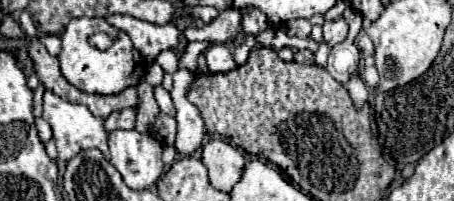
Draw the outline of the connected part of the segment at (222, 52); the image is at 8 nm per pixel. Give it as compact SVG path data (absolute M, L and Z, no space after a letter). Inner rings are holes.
M224 43L210 45L206 49L206 61L208 61L208 67L210 67L212 73L228 73L228 71L236 69L234 57Z

